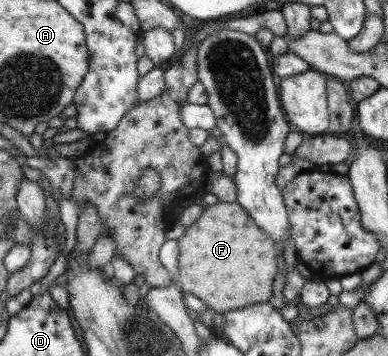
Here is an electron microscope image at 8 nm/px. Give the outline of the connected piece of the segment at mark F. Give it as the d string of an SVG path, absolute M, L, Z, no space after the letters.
M236 202L206 205L197 221L186 227L176 240L179 250L176 283L182 292L193 294L216 313L266 303L276 274L277 250L272 237L256 226Z

